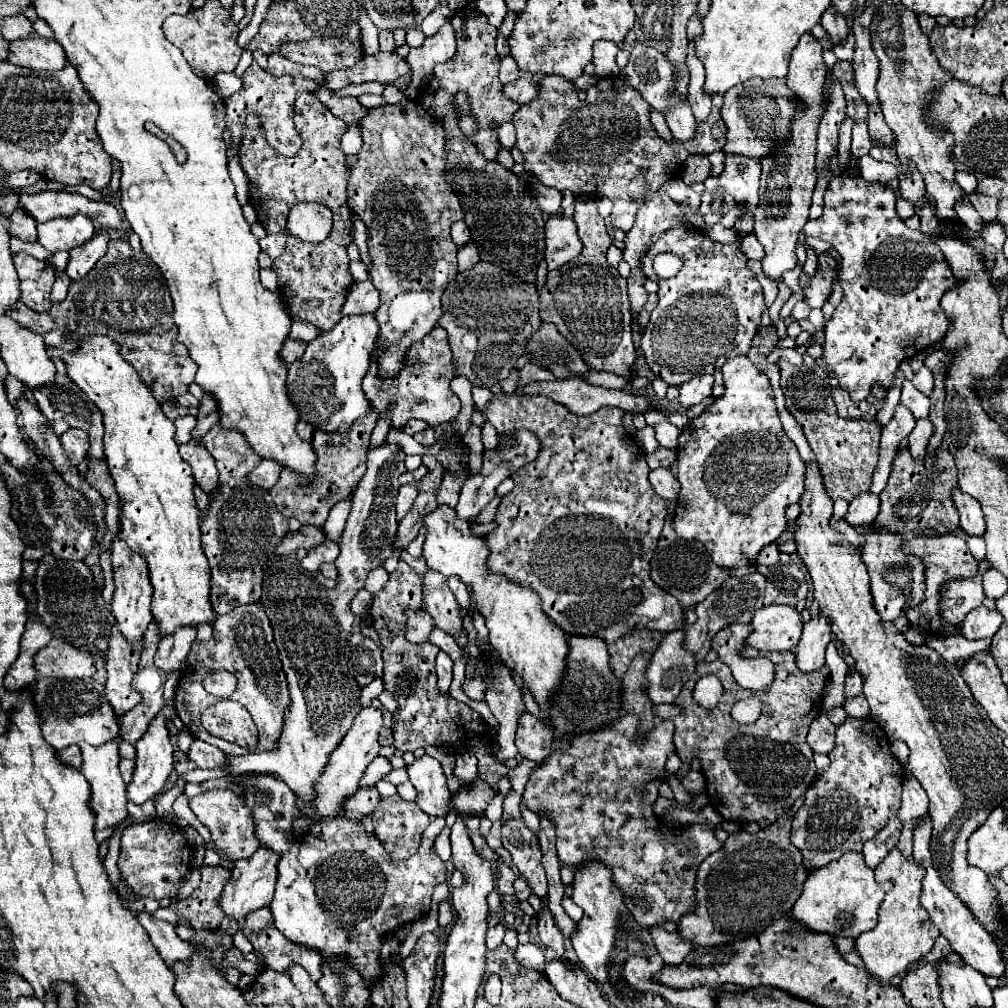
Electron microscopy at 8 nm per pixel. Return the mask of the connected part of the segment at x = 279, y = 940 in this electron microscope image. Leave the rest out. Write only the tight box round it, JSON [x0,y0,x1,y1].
[241,908,321,982]

